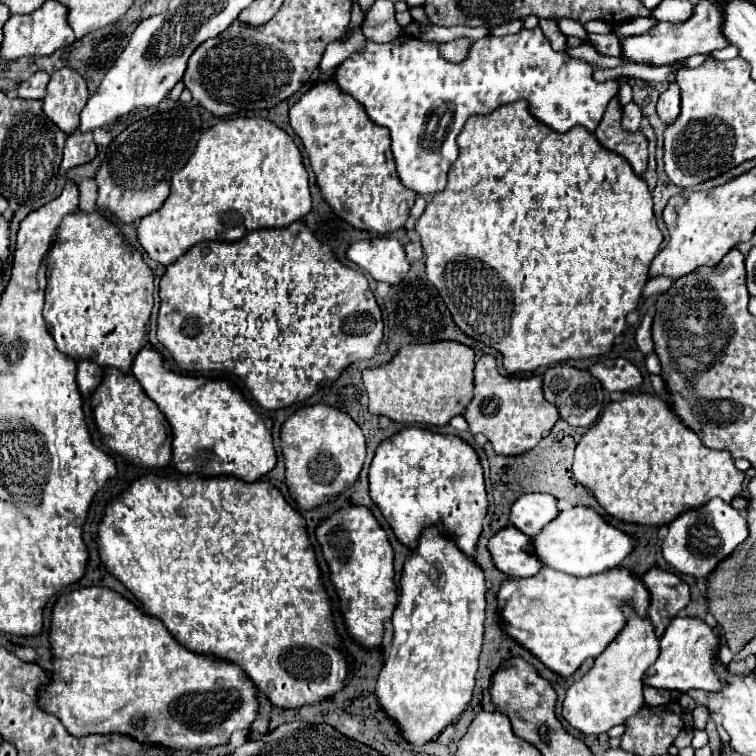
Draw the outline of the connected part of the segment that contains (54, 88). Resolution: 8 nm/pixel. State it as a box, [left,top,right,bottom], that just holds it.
[43,69,89,135]

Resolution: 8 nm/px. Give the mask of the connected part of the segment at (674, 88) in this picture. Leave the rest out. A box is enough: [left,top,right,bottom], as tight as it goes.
[657,83,681,123]

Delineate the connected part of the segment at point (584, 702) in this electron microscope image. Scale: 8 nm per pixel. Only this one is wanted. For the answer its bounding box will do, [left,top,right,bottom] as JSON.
[563,605,659,735]

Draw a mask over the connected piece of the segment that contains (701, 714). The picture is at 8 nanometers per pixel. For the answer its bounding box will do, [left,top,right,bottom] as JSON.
[691,705,709,729]

